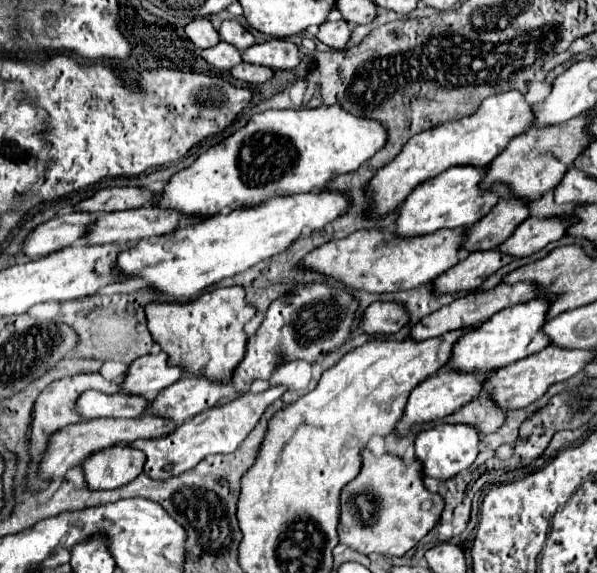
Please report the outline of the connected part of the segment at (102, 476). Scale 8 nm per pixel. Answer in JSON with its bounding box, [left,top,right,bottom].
[85,444,143,490]

